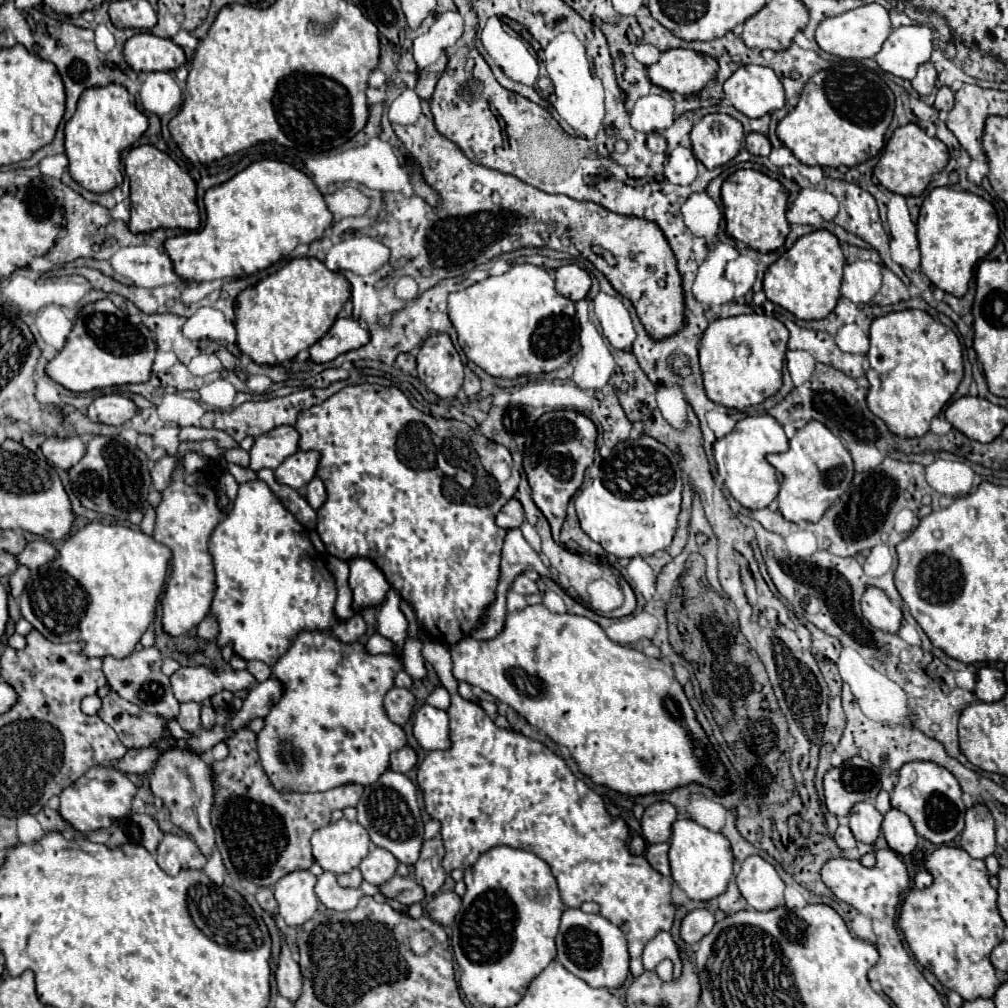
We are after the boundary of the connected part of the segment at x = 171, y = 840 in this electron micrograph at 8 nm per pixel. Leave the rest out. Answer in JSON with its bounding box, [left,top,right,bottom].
[157,834,207,876]

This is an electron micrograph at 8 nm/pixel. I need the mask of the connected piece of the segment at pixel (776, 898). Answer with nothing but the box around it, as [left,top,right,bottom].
[737,856,785,910]

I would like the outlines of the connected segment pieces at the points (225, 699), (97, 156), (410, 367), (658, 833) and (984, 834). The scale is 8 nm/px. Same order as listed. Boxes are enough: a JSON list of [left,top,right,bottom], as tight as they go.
[[211,690,243,718],[65,84,147,192],[397,353,416,372],[641,802,677,844],[961,802,995,858]]

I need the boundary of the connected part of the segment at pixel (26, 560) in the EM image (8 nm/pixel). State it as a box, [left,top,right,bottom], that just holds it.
[15,540,55,568]

